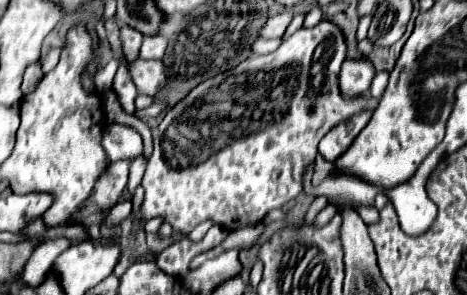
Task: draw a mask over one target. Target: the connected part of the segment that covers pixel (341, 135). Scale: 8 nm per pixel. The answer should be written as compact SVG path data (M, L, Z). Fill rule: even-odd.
M363 110L359 114L353 114L351 118L339 122L339 126L335 126L335 130L329 130L323 140L319 142L319 154L327 160L327 162L335 162L355 140L355 136L367 126L371 118L371 110Z

